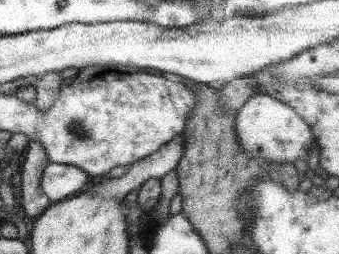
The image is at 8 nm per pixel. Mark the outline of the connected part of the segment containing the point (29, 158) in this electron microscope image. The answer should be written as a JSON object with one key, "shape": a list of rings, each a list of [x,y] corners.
{"shape":[[[37,141],[28,142],[23,155],[23,167],[21,167],[21,209],[29,215],[41,215],[51,206],[50,199],[41,189],[41,176],[45,166],[49,164],[49,157],[45,149]]]}

